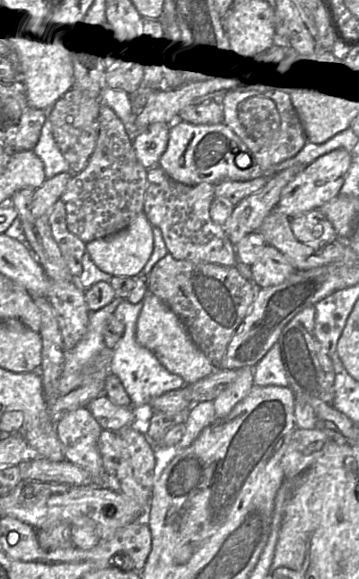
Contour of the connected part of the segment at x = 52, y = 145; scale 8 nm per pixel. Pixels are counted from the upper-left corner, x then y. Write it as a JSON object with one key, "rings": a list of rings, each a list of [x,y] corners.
{"rings":[[[48,108],[46,111],[47,117],[33,151],[44,164],[46,179],[50,179],[59,173],[69,172],[70,166],[53,138],[52,126],[49,119],[51,108]]]}

